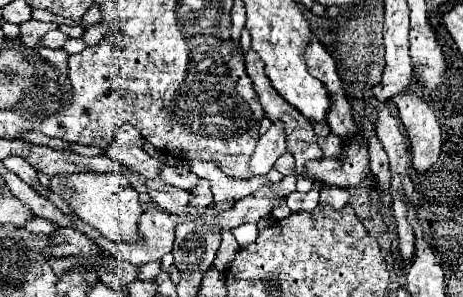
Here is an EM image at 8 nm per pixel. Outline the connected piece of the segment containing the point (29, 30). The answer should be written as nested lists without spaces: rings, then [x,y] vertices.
[[[30,19],[30,21],[26,21],[26,23],[20,25],[20,37],[22,37],[24,45],[36,47],[36,43],[38,43],[40,37],[44,37],[49,31],[58,28],[59,26],[56,23],[40,22],[36,21],[36,19]]]

